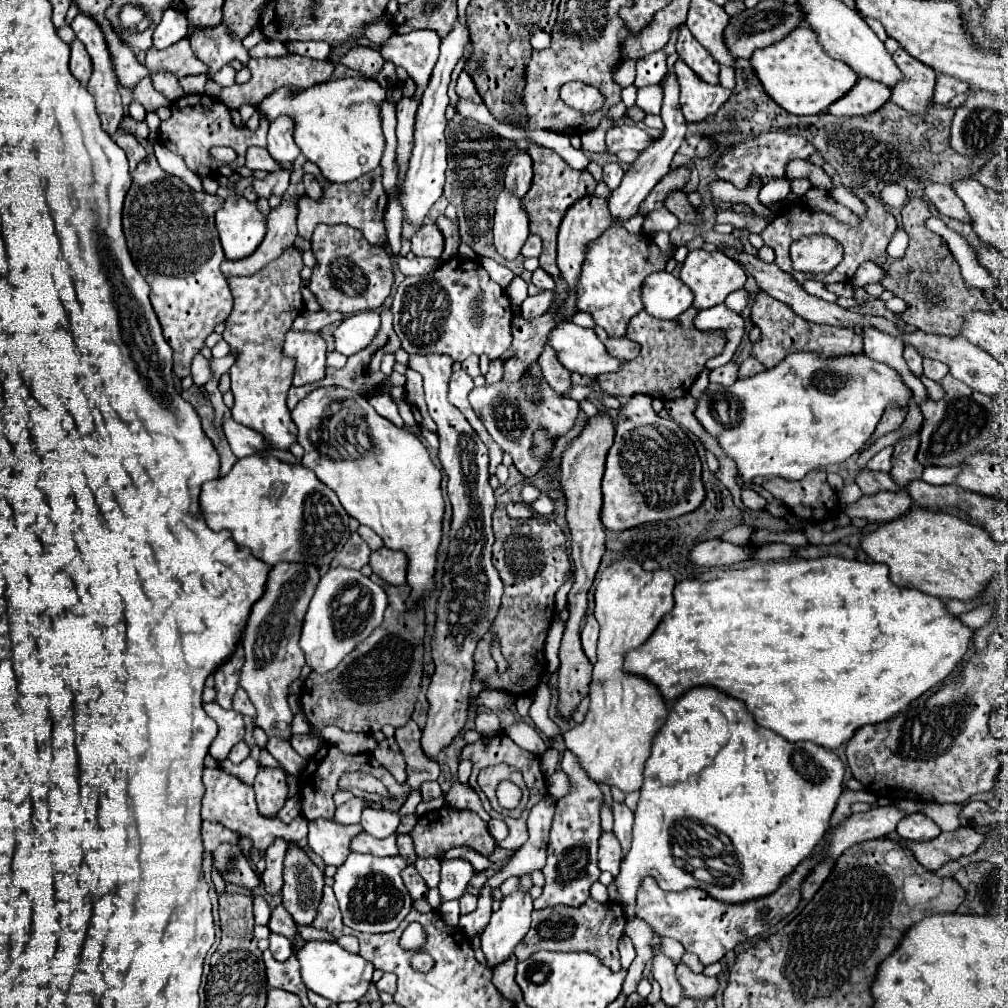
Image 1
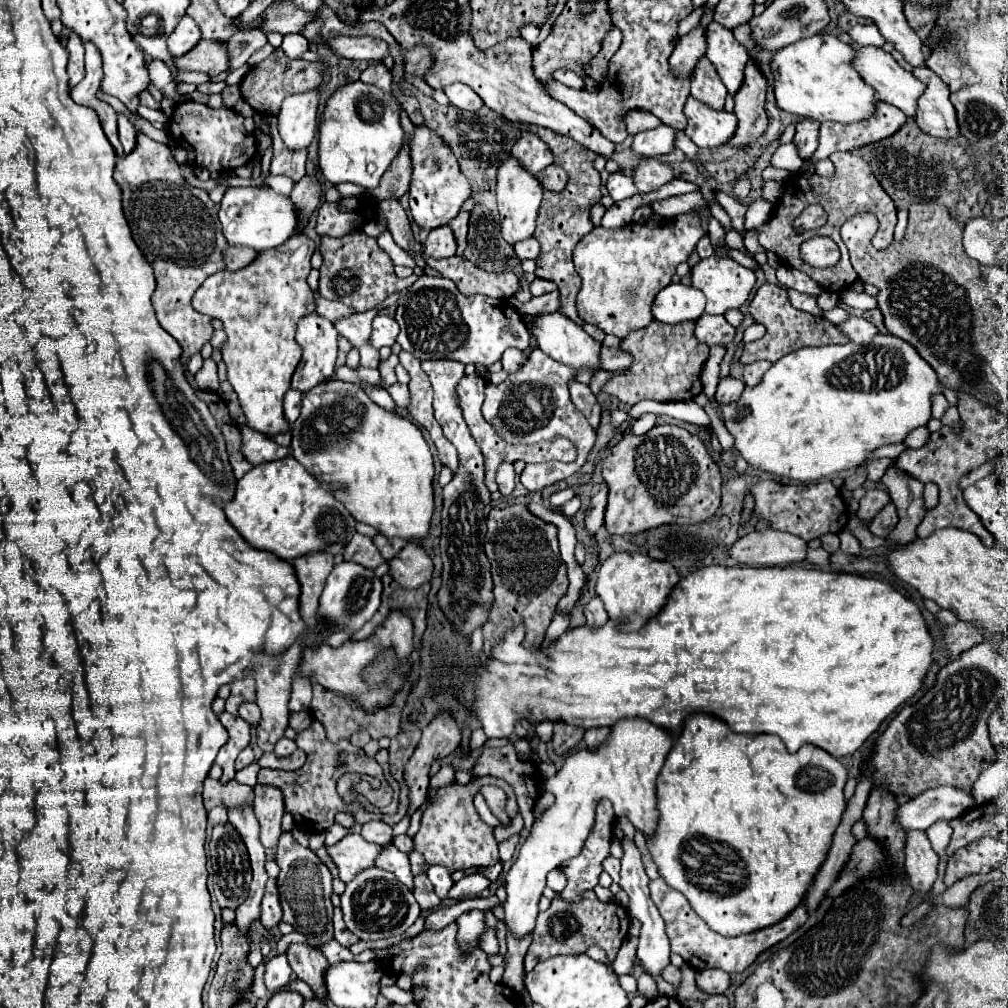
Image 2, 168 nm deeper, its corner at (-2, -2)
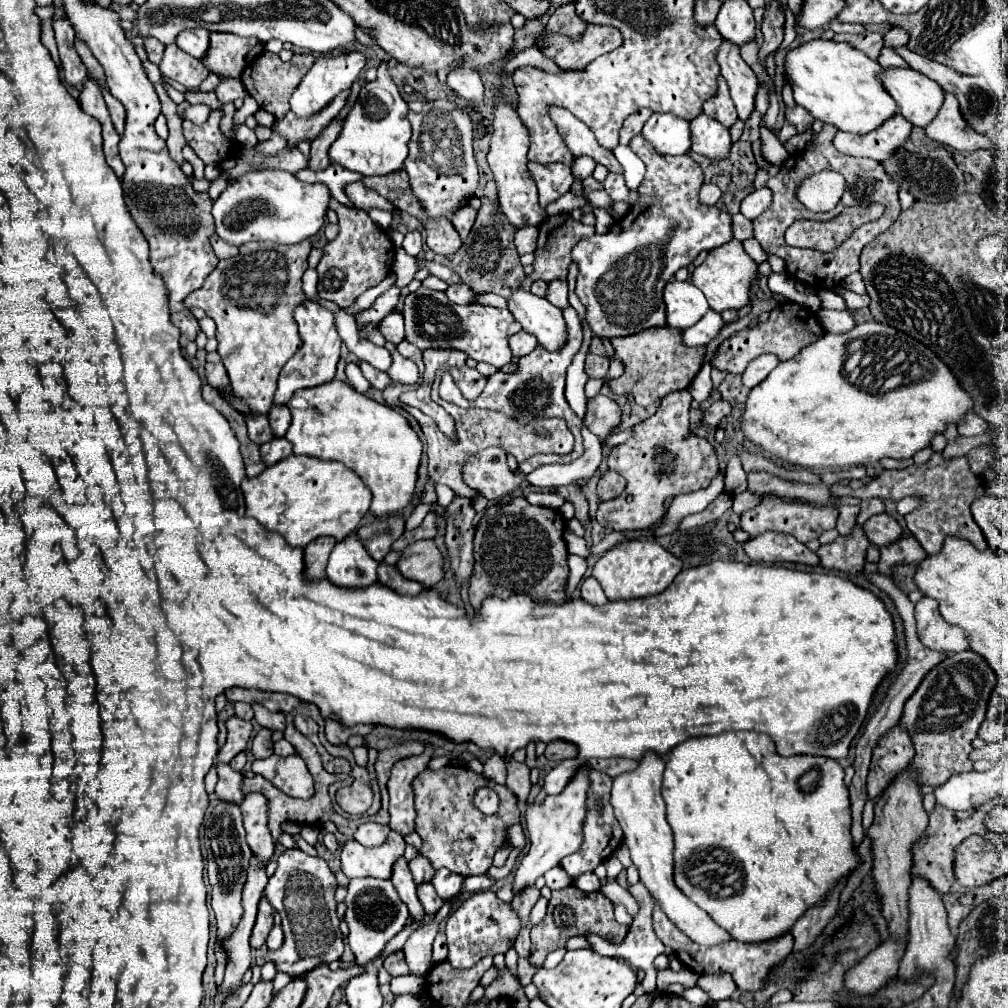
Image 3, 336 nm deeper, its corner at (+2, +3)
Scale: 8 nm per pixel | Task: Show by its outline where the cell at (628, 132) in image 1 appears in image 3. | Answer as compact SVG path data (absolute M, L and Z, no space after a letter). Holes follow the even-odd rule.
M652 114L644 124L642 132L646 142L654 146L656 152L662 154L686 154L690 150L690 128L688 120L680 120L678 116L668 114Z

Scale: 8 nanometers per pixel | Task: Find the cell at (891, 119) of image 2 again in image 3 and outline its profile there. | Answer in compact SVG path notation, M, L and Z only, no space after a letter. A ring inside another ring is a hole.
M898 112L876 130L862 136L838 130L832 144L842 154L872 158L872 160L882 162L888 156L892 156L892 152L908 138L910 130L912 130L912 124Z

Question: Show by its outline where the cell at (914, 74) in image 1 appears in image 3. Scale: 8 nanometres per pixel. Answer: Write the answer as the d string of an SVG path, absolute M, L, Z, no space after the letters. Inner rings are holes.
M944 92L944 102L934 120L924 128L924 132L932 140L952 146L956 150L980 150L994 146L990 138L984 138L984 134L974 132L966 124L966 120L962 120L958 100L950 92Z

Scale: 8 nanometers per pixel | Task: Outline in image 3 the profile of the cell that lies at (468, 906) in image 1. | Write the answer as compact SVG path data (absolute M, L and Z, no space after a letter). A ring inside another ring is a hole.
M492 890L476 892L468 900L464 900L446 922L446 938L448 938L448 960L454 968L470 968L478 960L488 954L506 952L520 932L520 920L512 912L510 904L502 902Z

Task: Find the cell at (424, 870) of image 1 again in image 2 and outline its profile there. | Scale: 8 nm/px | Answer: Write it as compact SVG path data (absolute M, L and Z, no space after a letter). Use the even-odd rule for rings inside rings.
M432 865L428 869L428 877L430 877L430 881L432 881L434 889L436 889L436 895L440 899L444 899L448 895L448 891L452 889L452 885L454 885L454 881L450 877L450 871L444 869L444 867L440 867L440 865Z

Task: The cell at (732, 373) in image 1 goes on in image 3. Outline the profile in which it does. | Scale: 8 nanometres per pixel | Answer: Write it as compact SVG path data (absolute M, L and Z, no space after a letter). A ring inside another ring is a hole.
M720 398L720 400L716 400L708 410L706 410L706 414L704 414L704 422L708 424L708 426L716 426L722 418L726 418L728 414L732 412L732 404L728 402L728 400L724 400L724 398Z

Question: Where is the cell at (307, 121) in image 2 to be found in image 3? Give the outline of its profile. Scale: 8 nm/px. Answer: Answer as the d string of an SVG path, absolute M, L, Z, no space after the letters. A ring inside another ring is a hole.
M358 52L318 58L314 62L314 66L308 70L308 74L302 78L298 88L292 92L292 96L290 96L290 110L298 118L308 118L308 116L314 116L314 114L322 112L340 92L344 92L344 90L348 90L352 86L352 82L360 76L364 66L366 66L366 58L362 54L358 54Z

